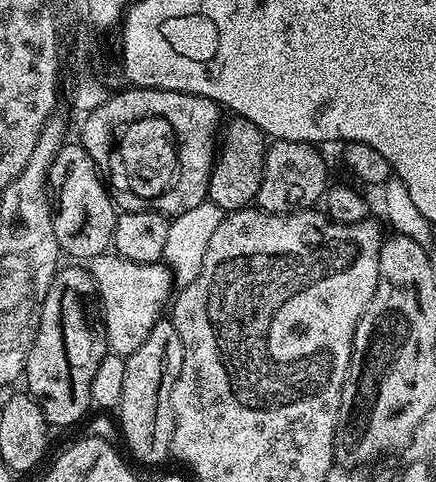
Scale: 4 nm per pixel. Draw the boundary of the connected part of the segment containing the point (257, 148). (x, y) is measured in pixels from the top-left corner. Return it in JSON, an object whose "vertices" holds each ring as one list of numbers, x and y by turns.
{"vertices":[[232,116,217,141,215,160,207,178,207,200,224,211,248,208,261,187,268,138,249,119]]}

